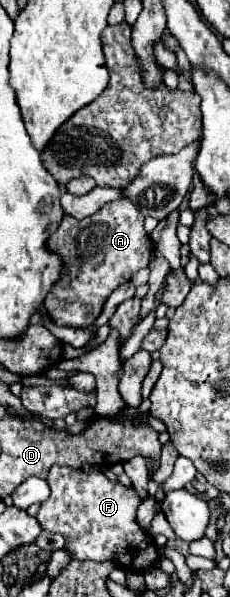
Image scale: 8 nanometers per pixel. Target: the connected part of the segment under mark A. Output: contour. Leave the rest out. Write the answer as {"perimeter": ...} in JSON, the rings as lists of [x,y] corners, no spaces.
{"perimeter":[[[128,198],[110,202],[82,220],[64,216],[58,230],[48,238],[48,246],[62,254],[64,278],[48,294],[46,310],[58,326],[72,328],[90,326],[112,290],[126,284],[140,268],[148,268],[154,254],[154,242],[144,230],[144,216]]]}

